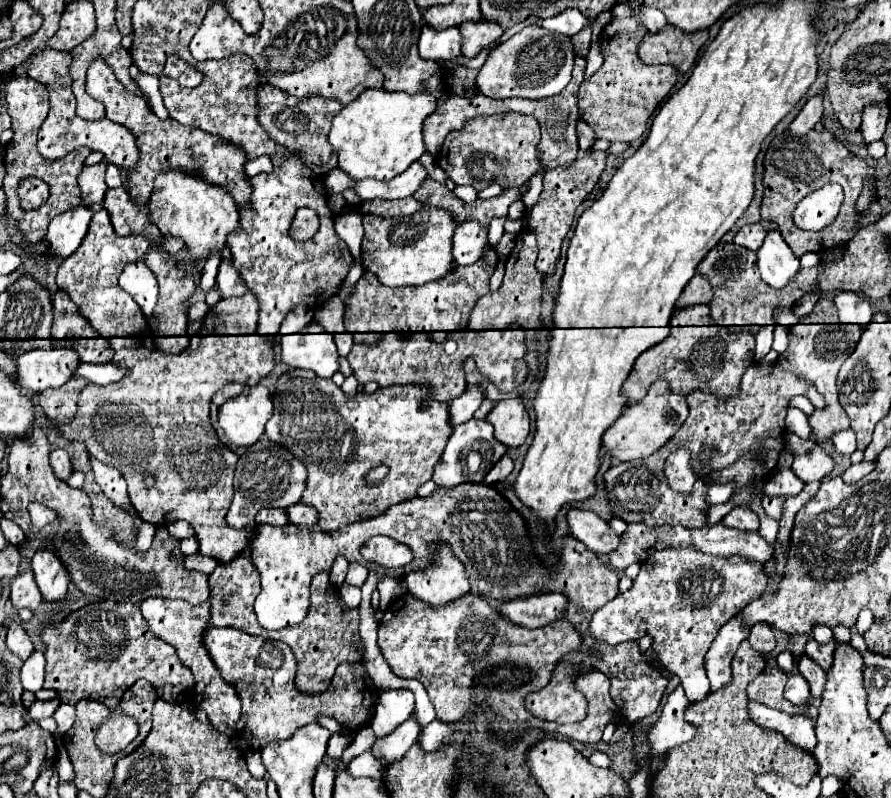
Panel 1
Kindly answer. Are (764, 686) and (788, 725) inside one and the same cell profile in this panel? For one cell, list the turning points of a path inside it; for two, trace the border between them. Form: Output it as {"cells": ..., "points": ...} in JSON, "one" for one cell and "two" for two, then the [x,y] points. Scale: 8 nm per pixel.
{"cells":"two","points":[[749,701],[754,701],[766,705],[768,706],[768,708],[781,710],[782,712],[785,712],[789,715],[806,714]]}

